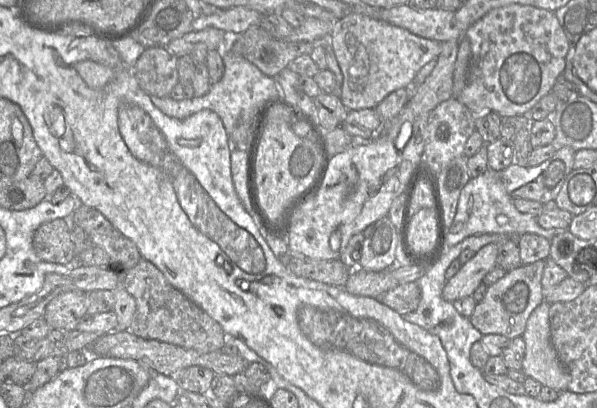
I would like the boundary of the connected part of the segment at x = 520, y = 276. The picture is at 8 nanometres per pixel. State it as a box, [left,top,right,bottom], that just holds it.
[469,260,545,340]

